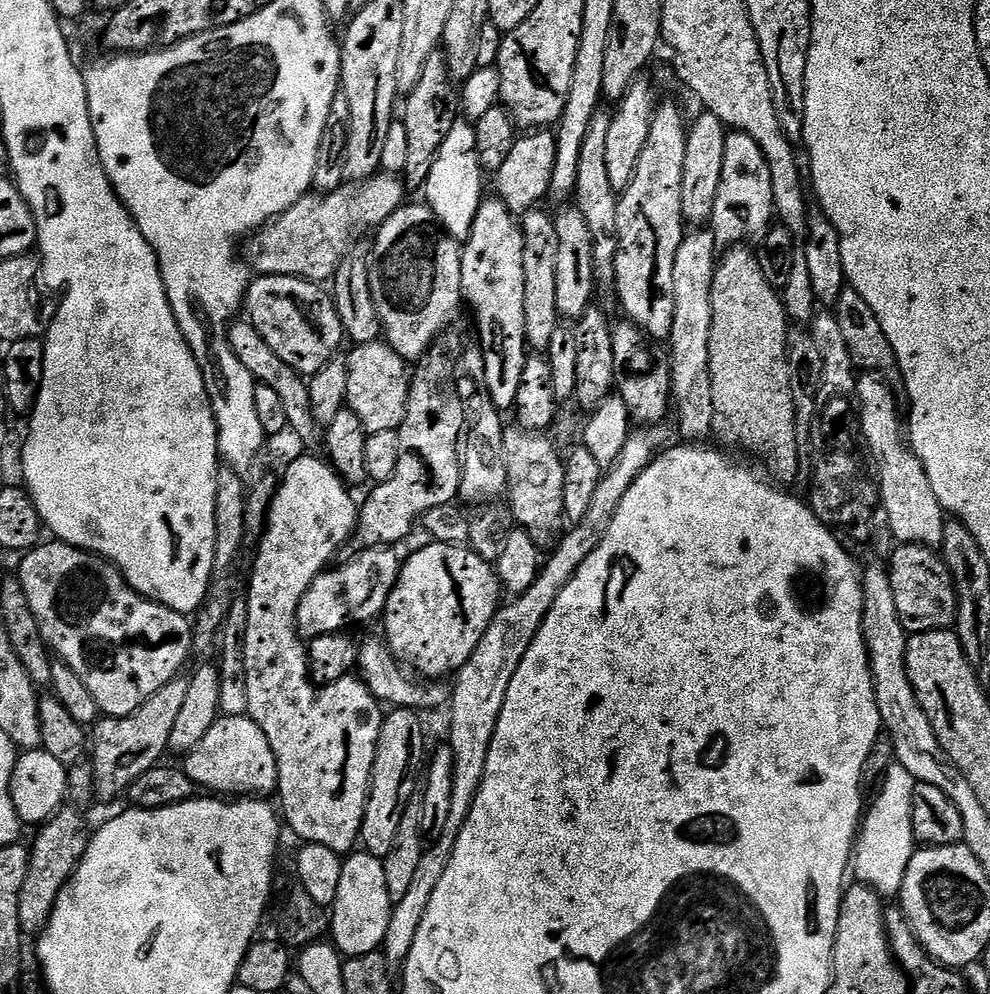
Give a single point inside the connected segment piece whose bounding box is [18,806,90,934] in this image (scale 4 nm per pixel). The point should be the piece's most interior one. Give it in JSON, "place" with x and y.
{"place":[62,842]}

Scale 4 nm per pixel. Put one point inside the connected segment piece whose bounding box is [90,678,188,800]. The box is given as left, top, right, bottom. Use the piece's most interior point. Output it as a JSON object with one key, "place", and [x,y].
{"place":[124,748]}

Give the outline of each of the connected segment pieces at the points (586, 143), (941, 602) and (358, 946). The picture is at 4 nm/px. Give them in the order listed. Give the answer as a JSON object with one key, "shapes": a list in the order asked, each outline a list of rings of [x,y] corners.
{"shapes":[[[[601,110],[594,114],[590,126],[586,130],[586,138],[582,138],[582,154],[578,154],[578,180],[573,192],[574,206],[579,210],[586,226],[590,229],[594,241],[594,262],[596,278],[599,285],[613,285],[614,258],[618,248],[618,193],[614,191],[607,173],[606,138],[609,137],[612,117]]],[[[900,544],[897,549],[891,553],[892,564],[887,565],[887,570],[902,626],[910,634],[949,631],[956,623],[958,594],[956,576],[947,568],[944,557],[922,544]]],[[[356,850],[344,860],[342,878],[338,882],[338,898],[330,906],[330,940],[336,945],[336,951],[341,957],[351,958],[365,956],[377,951],[386,938],[386,930],[390,926],[393,910],[390,890],[386,890],[386,870],[381,857],[372,856],[367,850]]]]}

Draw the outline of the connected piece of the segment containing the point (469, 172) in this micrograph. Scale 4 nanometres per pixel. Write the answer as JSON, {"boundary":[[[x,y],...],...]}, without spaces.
{"boundary":[[[458,122],[450,130],[450,134],[446,134],[446,142],[442,142],[442,150],[438,150],[438,158],[422,189],[422,195],[425,196],[423,199],[436,215],[436,221],[448,235],[458,241],[467,240],[472,232],[474,218],[485,195],[484,179],[486,176],[476,153],[475,127],[468,122]]]}

